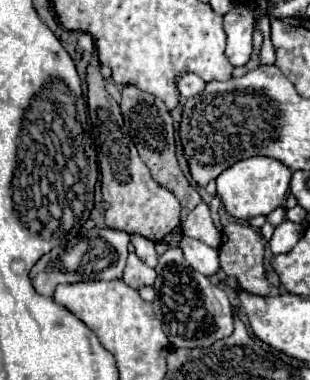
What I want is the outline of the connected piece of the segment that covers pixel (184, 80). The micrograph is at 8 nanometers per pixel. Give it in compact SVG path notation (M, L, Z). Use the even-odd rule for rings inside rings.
M184 74L178 82L178 90L184 98L196 96L200 90L204 90L204 86L206 86L206 82L198 74Z

